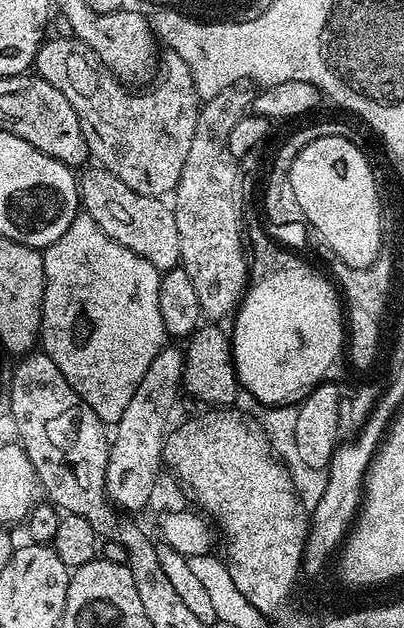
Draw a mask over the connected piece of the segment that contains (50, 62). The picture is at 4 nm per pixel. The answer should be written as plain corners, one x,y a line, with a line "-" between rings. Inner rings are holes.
71,35
56,37
53,41
52,38
45,40
36,52
34,66
34,73
62,91
74,107
81,121
89,154
140,195
160,198
167,198
175,190
178,179
182,179
182,167
186,167
186,154
190,151
190,142
194,140
194,127
198,127
202,104
190,67
176,53
165,53
165,57
163,54
158,61
158,76
147,87
141,88
144,89
141,93
135,93
132,90
135,88
114,76
91,47

